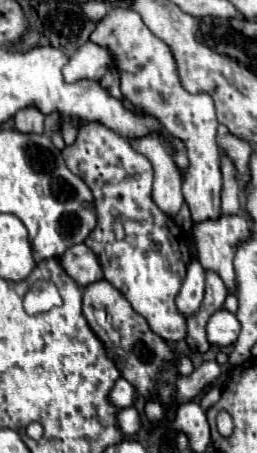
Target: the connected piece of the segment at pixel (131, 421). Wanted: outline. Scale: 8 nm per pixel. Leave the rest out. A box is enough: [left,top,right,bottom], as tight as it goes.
[119,408,141,436]

